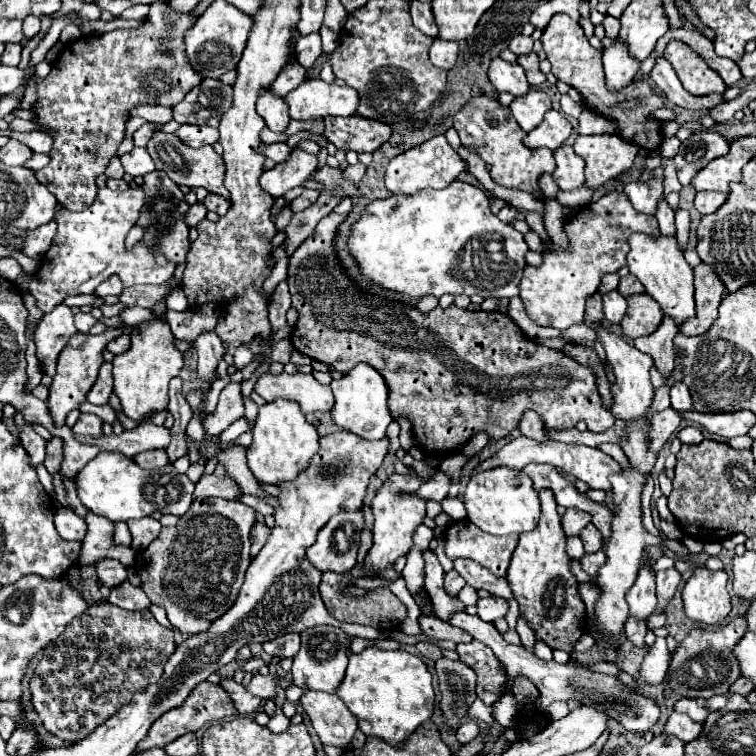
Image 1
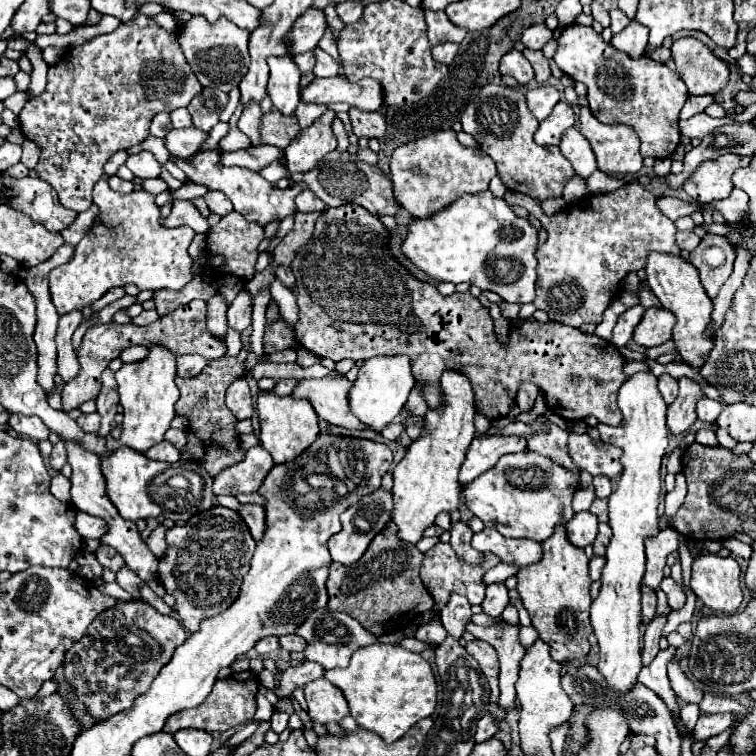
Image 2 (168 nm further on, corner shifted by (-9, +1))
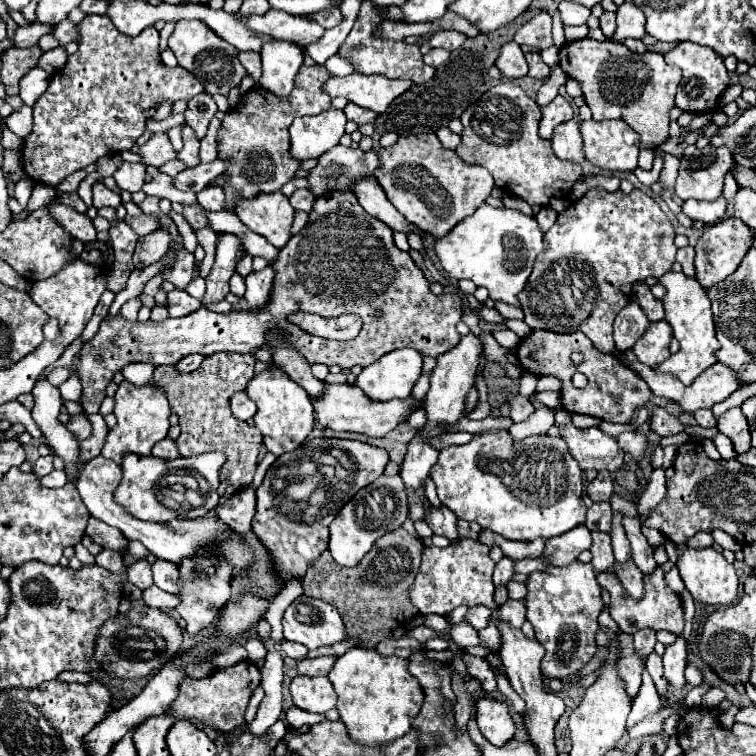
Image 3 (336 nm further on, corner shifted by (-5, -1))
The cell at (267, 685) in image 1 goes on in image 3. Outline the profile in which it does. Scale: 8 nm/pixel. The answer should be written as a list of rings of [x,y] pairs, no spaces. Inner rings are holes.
[[[321,656],[321,658],[305,658],[297,664],[297,674],[299,676],[327,676],[335,656]]]

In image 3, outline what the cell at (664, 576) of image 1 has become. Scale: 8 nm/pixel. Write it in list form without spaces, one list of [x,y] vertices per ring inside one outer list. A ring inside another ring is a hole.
[[[631,654],[629,658],[623,658],[619,660],[619,676],[625,680],[625,686],[627,686],[627,694],[631,698],[637,696],[639,688],[641,688],[641,676],[643,676],[643,658],[639,654]]]

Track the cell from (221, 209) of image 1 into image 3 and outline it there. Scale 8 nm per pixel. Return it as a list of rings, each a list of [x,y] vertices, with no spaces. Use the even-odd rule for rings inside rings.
[[[209,186],[205,188],[203,192],[197,194],[197,200],[199,204],[205,208],[205,210],[223,210],[223,200],[225,200],[225,192],[219,188],[219,186]]]

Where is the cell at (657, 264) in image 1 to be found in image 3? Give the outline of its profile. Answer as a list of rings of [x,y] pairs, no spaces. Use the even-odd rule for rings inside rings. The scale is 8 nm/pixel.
[[[669,270],[665,276],[659,278],[659,284],[665,286],[665,296],[661,298],[665,306],[665,320],[673,328],[673,336],[679,340],[681,348],[677,354],[663,360],[663,364],[657,364],[653,370],[661,374],[671,374],[679,378],[683,384],[691,384],[701,372],[705,372],[709,366],[717,362],[715,352],[719,350],[719,342],[715,338],[715,322],[711,312],[711,300],[707,292],[701,288],[701,284],[695,278],[683,276],[683,272]]]

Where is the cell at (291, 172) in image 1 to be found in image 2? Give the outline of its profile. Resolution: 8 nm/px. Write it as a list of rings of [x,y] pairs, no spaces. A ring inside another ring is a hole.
[[[327,110],[321,118],[317,118],[309,128],[301,130],[291,144],[285,148],[285,158],[289,166],[289,180],[291,174],[297,172],[307,172],[319,158],[329,154],[331,150],[337,148],[337,136],[333,134],[333,120],[337,114],[333,110]]]

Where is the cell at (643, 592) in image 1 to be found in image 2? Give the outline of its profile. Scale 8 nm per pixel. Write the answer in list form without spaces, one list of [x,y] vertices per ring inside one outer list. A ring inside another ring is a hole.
[[[665,528],[653,538],[645,540],[645,554],[647,554],[647,570],[643,576],[643,584],[649,588],[657,588],[663,580],[665,560],[671,552],[679,550],[679,534],[671,528]]]

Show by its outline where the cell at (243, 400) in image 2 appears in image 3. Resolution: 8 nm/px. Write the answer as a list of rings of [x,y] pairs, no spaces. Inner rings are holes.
[[[237,392],[235,396],[231,396],[229,404],[231,404],[231,412],[233,412],[239,420],[249,420],[249,418],[253,418],[255,412],[257,412],[255,404],[249,400],[249,396],[247,396],[245,392]]]

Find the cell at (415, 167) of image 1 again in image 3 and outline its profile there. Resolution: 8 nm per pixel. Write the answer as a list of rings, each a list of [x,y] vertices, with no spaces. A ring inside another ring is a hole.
[[[433,132],[415,134],[415,136],[399,136],[399,140],[393,146],[379,150],[379,160],[381,160],[381,168],[377,170],[375,176],[381,188],[385,190],[389,202],[413,226],[417,226],[423,232],[429,232],[433,238],[445,236],[459,220],[473,214],[487,200],[493,188],[493,178],[487,172],[487,168],[483,168],[481,164],[463,164],[463,160],[459,160],[459,156],[453,150],[443,148],[443,144]]]

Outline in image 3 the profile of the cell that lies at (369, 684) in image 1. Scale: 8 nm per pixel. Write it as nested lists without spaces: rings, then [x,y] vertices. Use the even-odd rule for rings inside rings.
[[[349,648],[339,656],[327,676],[339,696],[337,710],[347,724],[349,736],[357,744],[379,746],[405,736],[417,718],[425,694],[421,684],[409,672],[409,660],[399,656],[381,656],[375,648]]]

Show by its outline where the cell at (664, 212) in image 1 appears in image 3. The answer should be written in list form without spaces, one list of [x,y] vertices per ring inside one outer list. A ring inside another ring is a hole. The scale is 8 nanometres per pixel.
[[[685,246],[685,248],[679,248],[679,250],[677,250],[677,262],[683,266],[683,272],[685,272],[687,276],[693,276],[693,274],[695,274],[693,256],[695,256],[693,246]]]

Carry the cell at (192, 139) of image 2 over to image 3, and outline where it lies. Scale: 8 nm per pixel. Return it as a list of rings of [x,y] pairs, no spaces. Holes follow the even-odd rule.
[[[157,132],[153,134],[141,148],[139,148],[139,154],[143,156],[145,164],[147,166],[163,166],[165,162],[169,160],[175,160],[177,158],[177,150],[173,148],[169,136],[165,132]]]

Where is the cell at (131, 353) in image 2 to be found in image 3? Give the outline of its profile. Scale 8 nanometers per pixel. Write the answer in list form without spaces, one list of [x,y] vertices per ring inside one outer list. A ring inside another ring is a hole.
[[[135,362],[135,364],[127,364],[121,372],[125,376],[125,380],[129,380],[131,384],[135,386],[143,386],[151,380],[153,376],[153,364],[147,364],[147,362]]]

